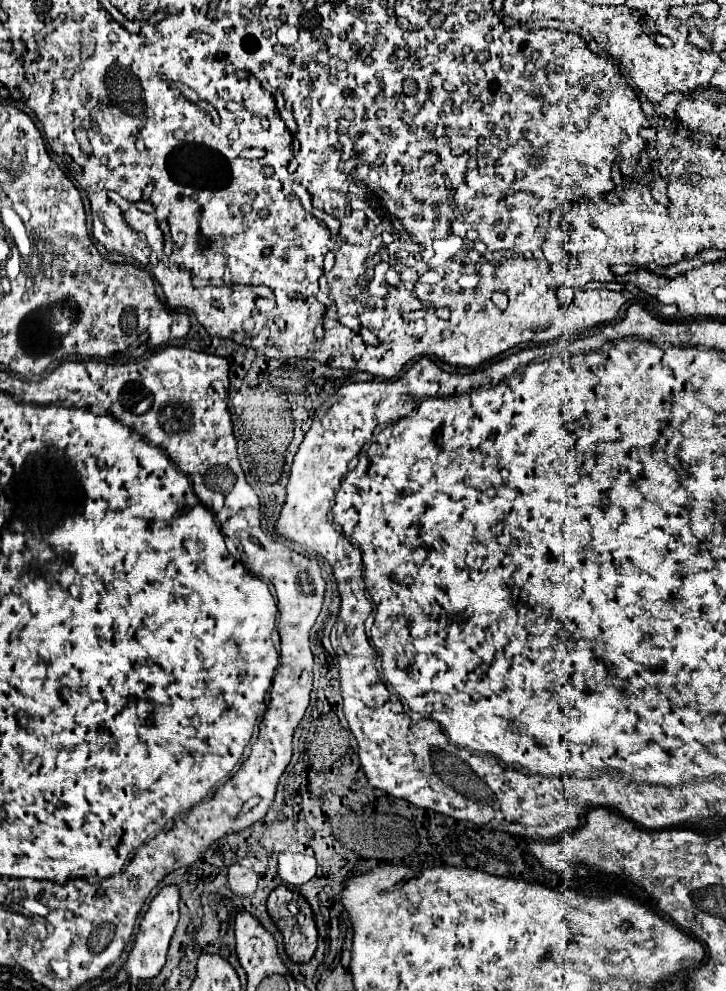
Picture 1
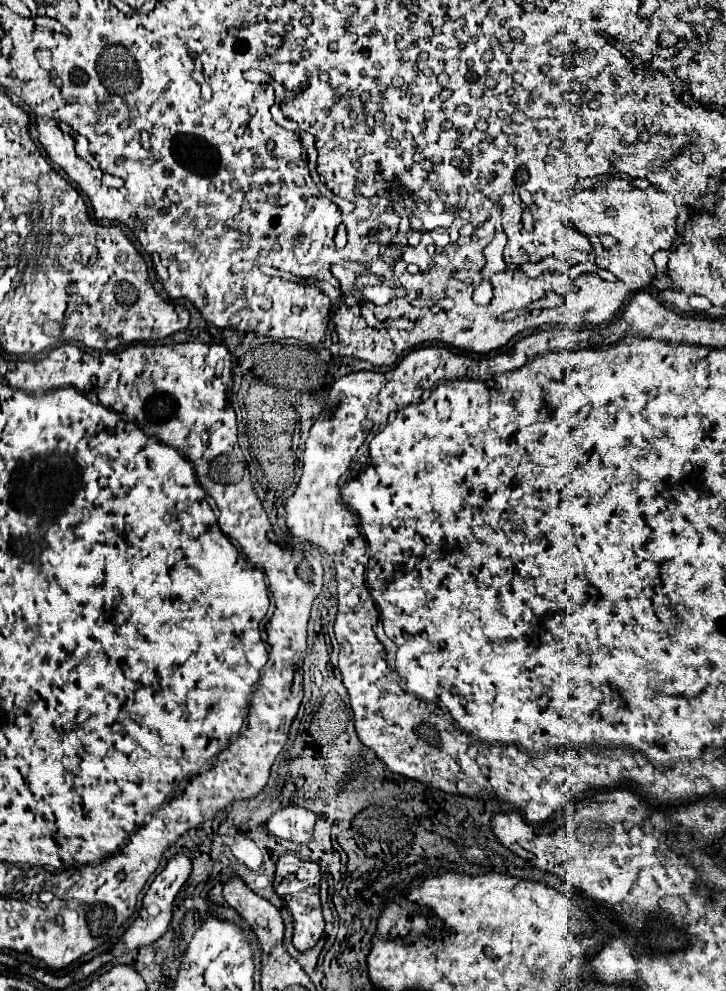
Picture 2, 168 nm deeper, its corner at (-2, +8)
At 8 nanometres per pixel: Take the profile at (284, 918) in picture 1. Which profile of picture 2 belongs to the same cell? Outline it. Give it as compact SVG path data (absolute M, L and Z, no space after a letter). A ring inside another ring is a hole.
M286 854L278 860L276 864L276 878L274 878L274 892L282 896L286 906L292 912L294 918L294 948L304 952L310 950L322 936L324 932L324 918L322 918L322 908L320 908L320 896L318 896L318 886L320 884L320 868L314 862L300 860L294 854ZM288 874L294 874L294 878L286 878Z

